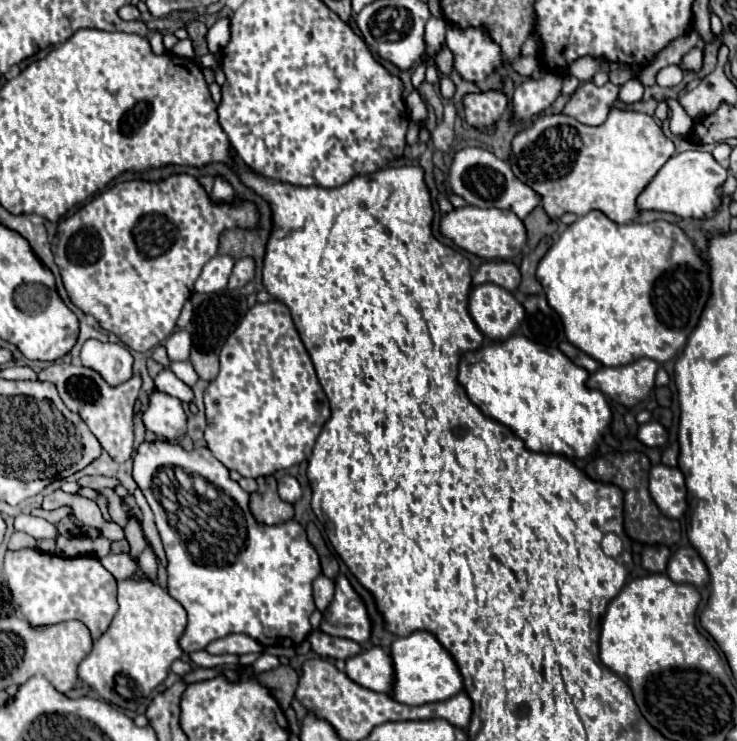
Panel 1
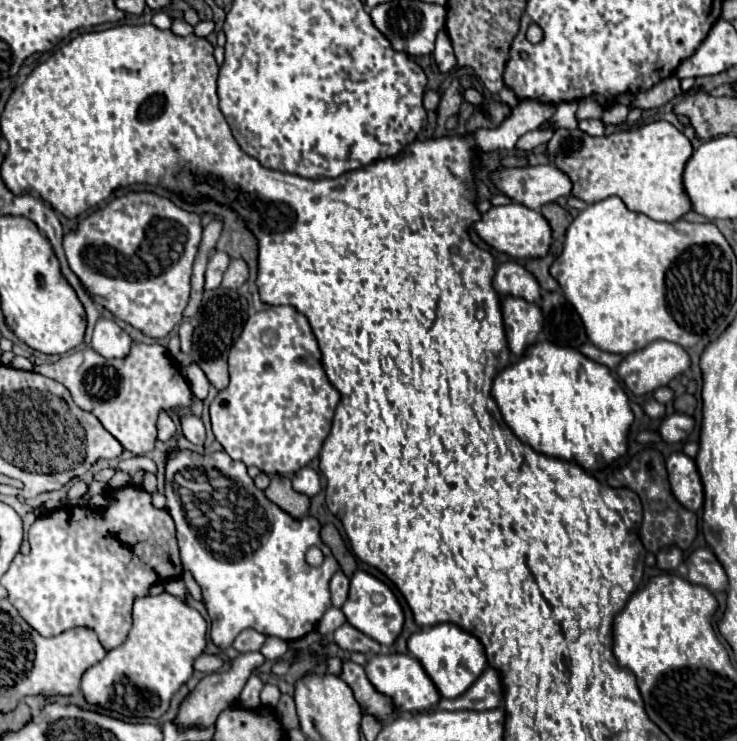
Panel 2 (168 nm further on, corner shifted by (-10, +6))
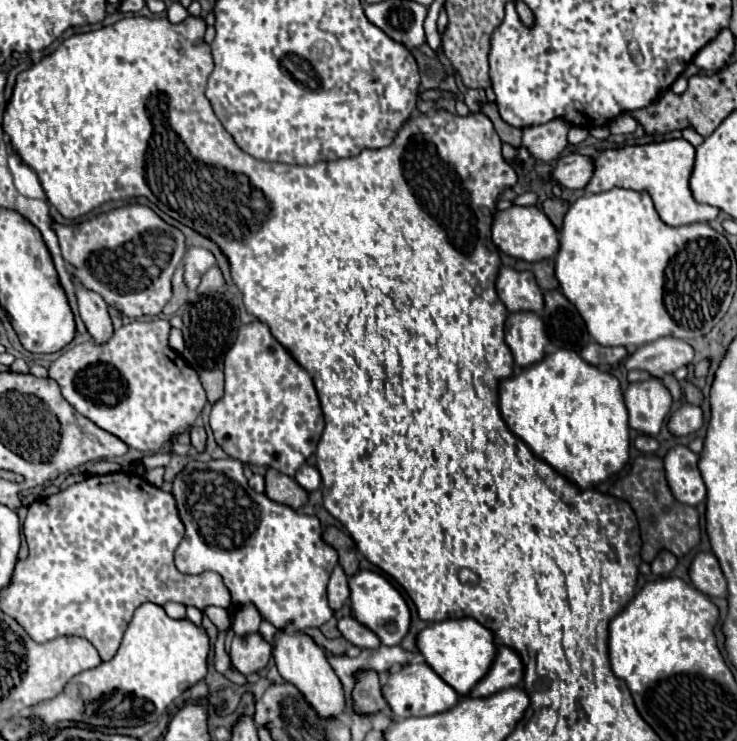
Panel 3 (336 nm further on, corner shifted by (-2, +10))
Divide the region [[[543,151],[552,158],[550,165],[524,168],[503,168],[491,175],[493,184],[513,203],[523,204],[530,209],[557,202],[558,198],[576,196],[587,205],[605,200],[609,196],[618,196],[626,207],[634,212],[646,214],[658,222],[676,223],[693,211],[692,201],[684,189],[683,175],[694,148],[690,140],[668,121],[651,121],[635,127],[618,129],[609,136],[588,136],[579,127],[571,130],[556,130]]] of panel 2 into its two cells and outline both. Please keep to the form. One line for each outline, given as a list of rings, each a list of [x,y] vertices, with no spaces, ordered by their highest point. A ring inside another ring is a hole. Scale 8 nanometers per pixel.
[[[651,121],[635,127],[618,129],[609,136],[588,136],[579,127],[571,130],[556,130],[543,151],[552,158],[550,165],[570,176],[573,188],[571,195],[583,200],[587,205],[618,196],[626,207],[634,212],[646,214],[658,222],[676,223],[693,211],[692,201],[684,189],[683,175],[694,148],[690,140],[668,121]]]
[[[528,165],[524,168],[503,168],[491,175],[493,184],[513,203],[523,204],[530,209],[541,209],[541,206],[557,202],[558,198],[569,197],[573,183],[570,176],[554,165]]]

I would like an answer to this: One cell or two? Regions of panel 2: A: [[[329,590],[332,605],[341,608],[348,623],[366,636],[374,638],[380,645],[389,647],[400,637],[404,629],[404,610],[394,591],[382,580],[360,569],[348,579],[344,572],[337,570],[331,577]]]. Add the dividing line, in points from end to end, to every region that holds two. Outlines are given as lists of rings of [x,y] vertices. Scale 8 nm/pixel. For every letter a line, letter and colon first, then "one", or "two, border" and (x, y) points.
A: two, border (350, 579), (348, 595), (341, 605), (341, 609)

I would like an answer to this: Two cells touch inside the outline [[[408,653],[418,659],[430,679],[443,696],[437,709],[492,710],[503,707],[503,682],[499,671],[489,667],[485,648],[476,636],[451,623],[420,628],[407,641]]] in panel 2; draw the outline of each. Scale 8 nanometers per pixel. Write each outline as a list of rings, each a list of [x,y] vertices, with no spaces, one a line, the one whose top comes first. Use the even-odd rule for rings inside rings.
[[[451,623],[420,628],[407,641],[408,653],[418,659],[430,679],[446,699],[458,698],[489,667],[485,648],[476,636]]]
[[[487,667],[481,676],[479,676],[458,698],[439,701],[437,709],[457,711],[457,710],[492,710],[492,708],[503,707],[503,682],[499,671],[493,667]]]

